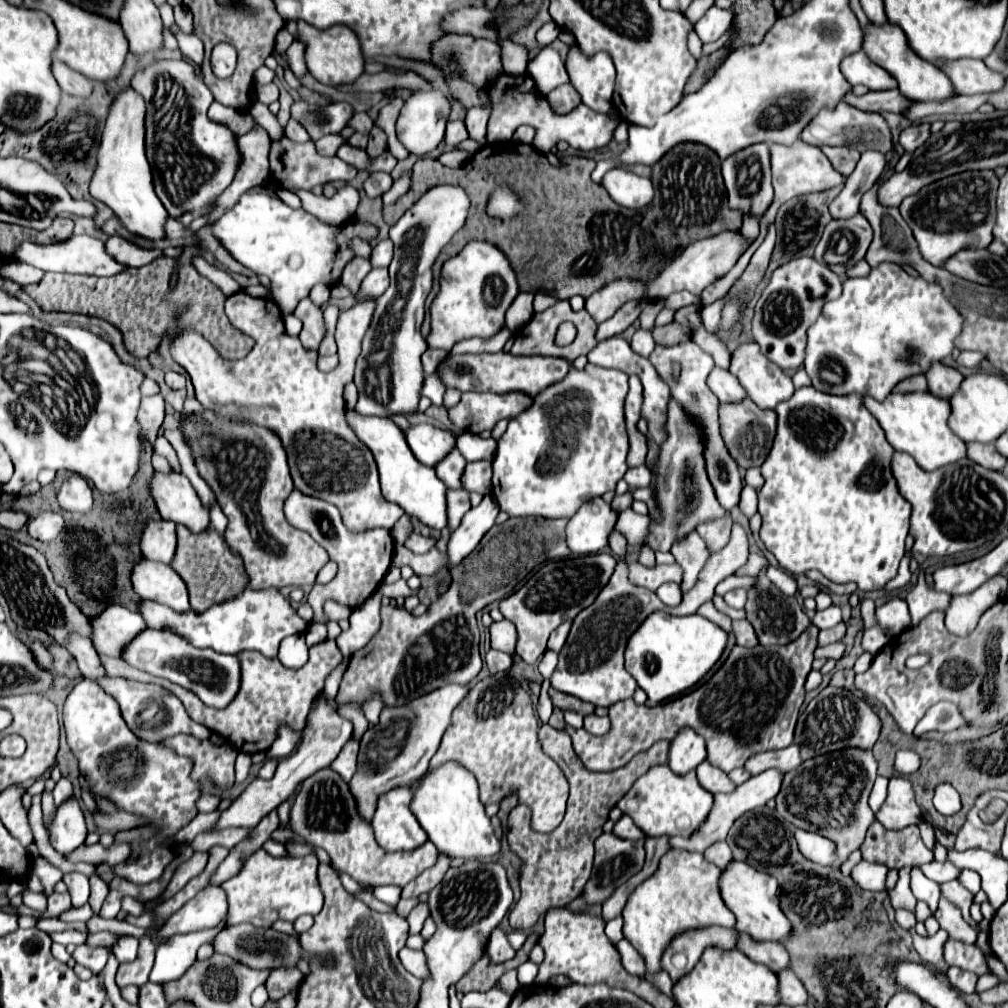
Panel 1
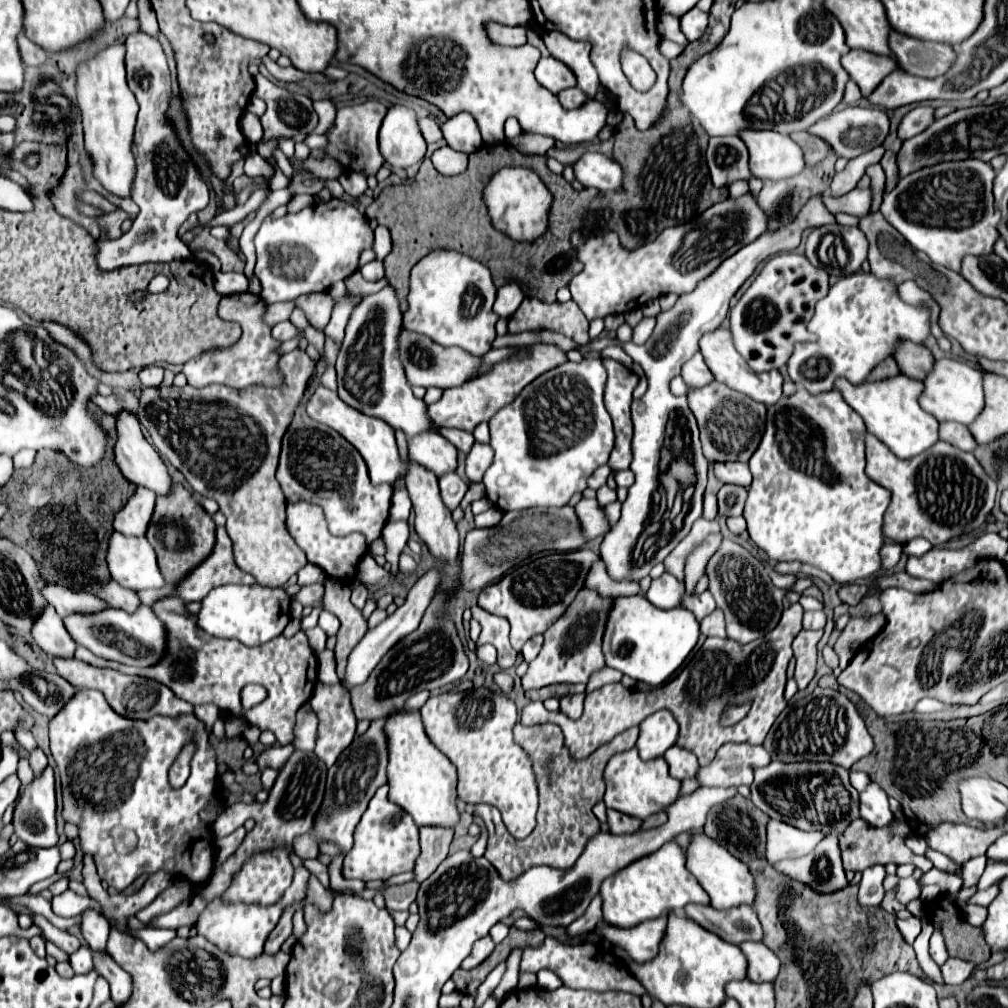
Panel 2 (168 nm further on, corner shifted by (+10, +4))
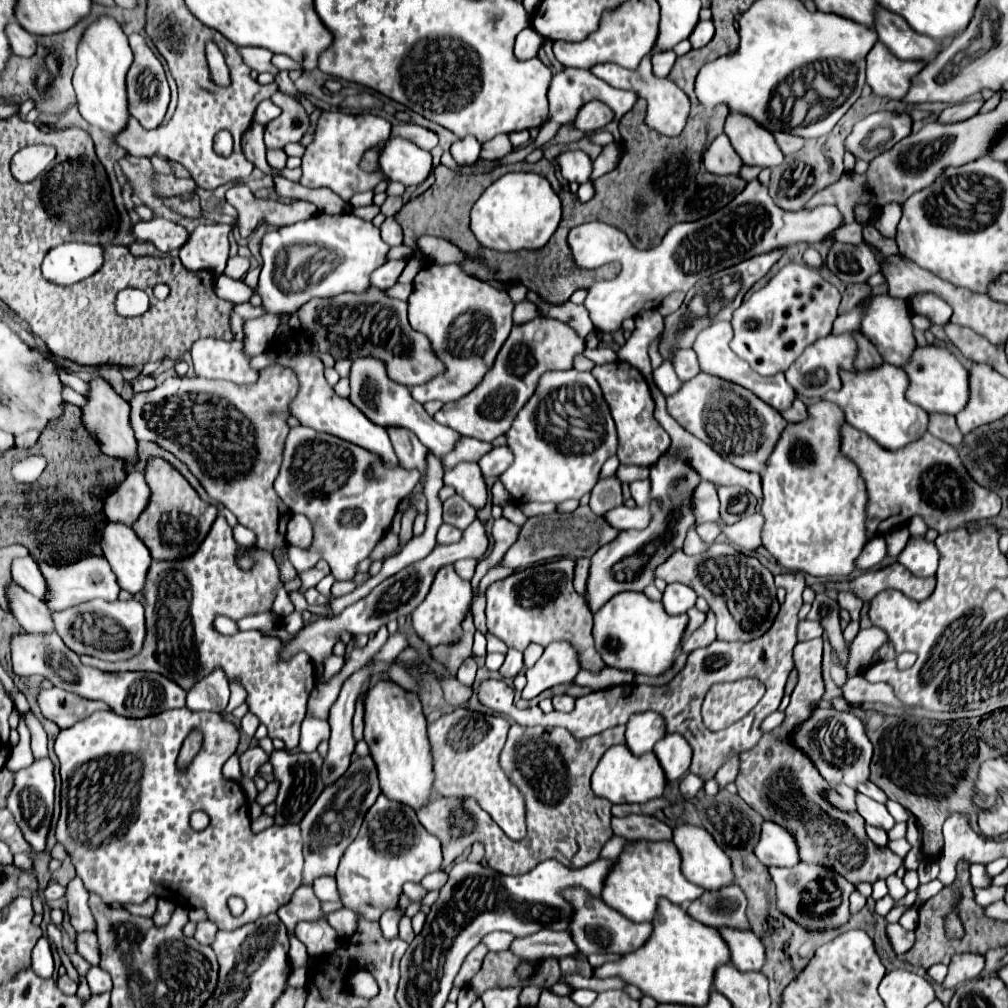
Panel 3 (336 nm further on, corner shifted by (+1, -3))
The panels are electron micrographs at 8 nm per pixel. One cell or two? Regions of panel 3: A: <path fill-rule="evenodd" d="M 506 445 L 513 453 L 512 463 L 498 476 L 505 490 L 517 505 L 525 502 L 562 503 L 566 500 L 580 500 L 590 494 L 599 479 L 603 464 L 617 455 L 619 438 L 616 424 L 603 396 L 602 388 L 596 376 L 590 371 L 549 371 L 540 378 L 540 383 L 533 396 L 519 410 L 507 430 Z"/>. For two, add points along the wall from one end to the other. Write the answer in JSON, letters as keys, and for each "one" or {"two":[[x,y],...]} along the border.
{"A":"one"}

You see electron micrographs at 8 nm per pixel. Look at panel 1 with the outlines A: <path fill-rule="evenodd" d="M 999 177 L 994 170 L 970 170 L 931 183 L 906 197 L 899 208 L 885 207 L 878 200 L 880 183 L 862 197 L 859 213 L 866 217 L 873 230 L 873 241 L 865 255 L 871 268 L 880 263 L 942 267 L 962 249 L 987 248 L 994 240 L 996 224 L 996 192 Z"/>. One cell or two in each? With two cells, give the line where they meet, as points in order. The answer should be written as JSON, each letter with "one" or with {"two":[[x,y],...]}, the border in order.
{"A":{"two":[[899,208],[898,212],[912,231],[916,241],[916,248],[928,264]]}}

